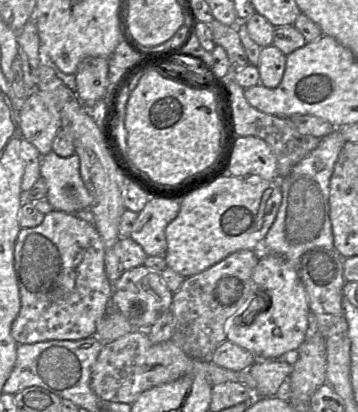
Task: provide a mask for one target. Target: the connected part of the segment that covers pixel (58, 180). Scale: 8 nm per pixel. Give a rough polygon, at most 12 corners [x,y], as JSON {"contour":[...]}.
{"contour":[[76,153],[43,155],[40,176],[55,210],[76,213],[93,198]]}

